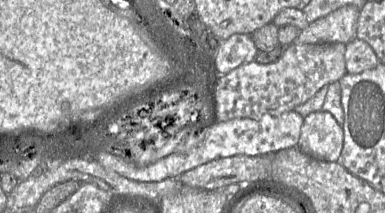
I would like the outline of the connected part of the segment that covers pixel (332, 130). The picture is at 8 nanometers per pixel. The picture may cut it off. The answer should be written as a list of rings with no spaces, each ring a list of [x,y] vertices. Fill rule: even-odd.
[[[327,111],[312,112],[304,118],[297,147],[305,154],[329,162],[340,160],[343,128]]]

